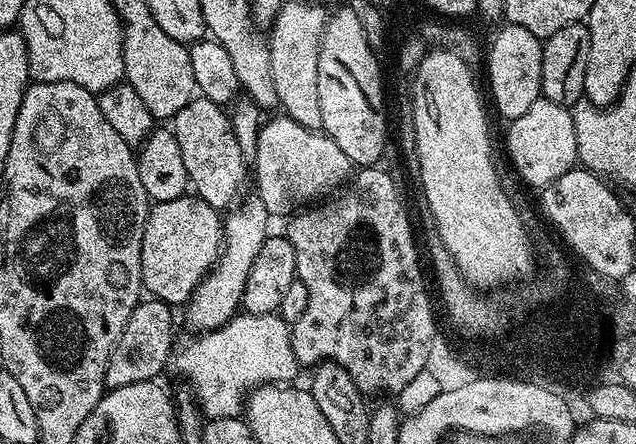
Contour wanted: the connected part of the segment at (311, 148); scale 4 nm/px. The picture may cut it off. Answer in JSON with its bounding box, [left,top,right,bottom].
[253,114,353,216]

